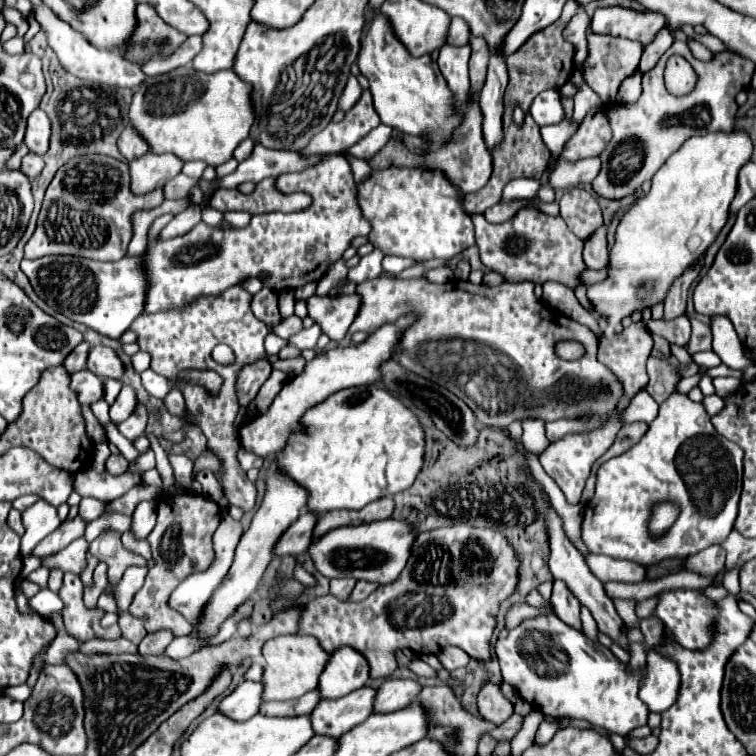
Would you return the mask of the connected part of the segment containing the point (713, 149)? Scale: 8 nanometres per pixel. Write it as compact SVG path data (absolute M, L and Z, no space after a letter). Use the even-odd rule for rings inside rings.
M745 132L707 134L689 138L663 164L653 178L649 194L623 214L615 230L607 278L587 286L587 298L607 326L617 326L633 312L643 312L663 302L673 280L711 248L727 224L729 204L737 190L737 174L749 162L751 152L753 144Z

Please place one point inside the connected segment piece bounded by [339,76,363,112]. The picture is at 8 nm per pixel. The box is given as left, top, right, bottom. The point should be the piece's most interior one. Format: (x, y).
(352, 93)

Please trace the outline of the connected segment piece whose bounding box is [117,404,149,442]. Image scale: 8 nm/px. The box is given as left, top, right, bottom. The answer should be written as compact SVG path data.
M139 404L139 406L135 408L135 414L131 414L131 418L127 418L125 422L121 422L117 428L119 428L119 432L121 432L129 442L135 442L139 436L145 434L147 418L149 418L149 412L145 410L143 404Z

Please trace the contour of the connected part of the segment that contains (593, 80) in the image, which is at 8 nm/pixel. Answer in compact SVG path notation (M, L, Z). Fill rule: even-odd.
M589 32L587 34L587 58L581 66L575 66L575 68L583 74L583 80L591 86L591 90L599 94L603 104L615 104L615 96L617 96L621 82L637 70L641 54L643 54L643 46L639 46L637 42Z

